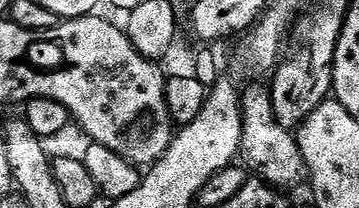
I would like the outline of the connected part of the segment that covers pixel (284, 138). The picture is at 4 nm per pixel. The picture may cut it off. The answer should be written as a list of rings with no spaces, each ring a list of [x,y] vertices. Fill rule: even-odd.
[[[253,81],[249,88],[241,91],[241,120],[243,121],[243,137],[241,138],[240,158],[244,166],[256,178],[268,183],[270,187],[286,189],[306,178],[303,153],[297,144],[296,134],[290,128],[279,125],[279,117],[275,117],[273,93],[268,86],[260,87],[260,82]]]

